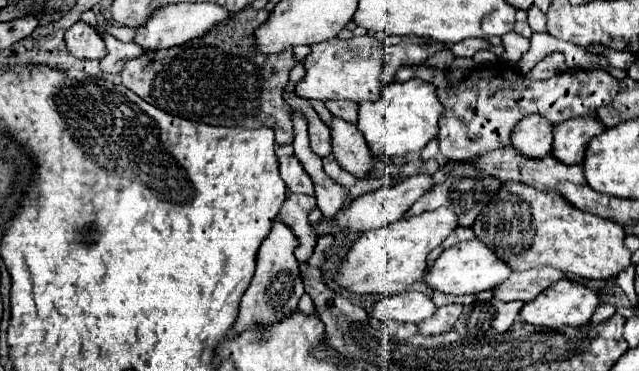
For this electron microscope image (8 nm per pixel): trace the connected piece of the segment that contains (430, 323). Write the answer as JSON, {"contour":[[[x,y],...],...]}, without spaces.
{"contour":[[[449,304],[449,306],[437,308],[437,312],[431,318],[427,318],[427,322],[419,324],[419,332],[421,334],[443,334],[451,330],[461,314],[461,308],[463,308],[461,304]]]}

